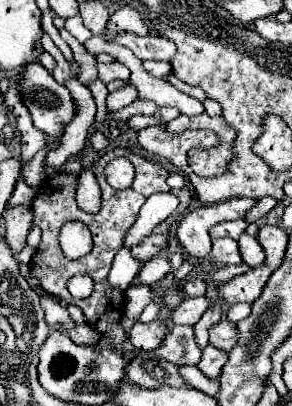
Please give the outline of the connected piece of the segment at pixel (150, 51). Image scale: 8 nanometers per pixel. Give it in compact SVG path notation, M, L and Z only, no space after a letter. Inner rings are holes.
M122 32L116 36L114 42L128 46L140 60L166 60L166 62L170 62L170 58L176 52L174 44L168 38L162 38L162 42L160 42L160 38L152 38L152 36L140 38L136 34Z

